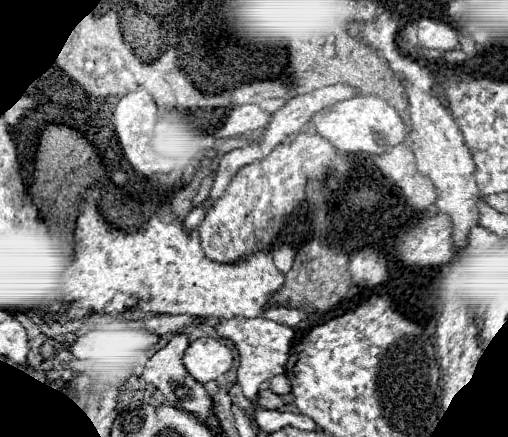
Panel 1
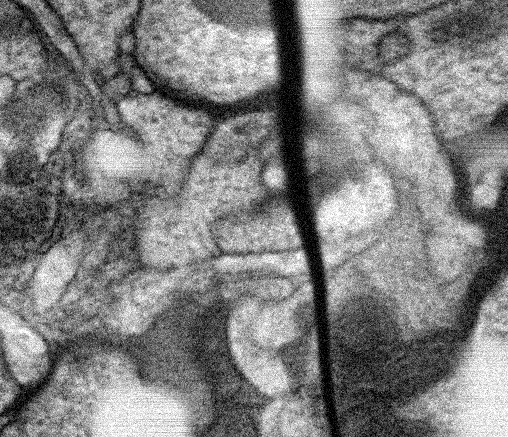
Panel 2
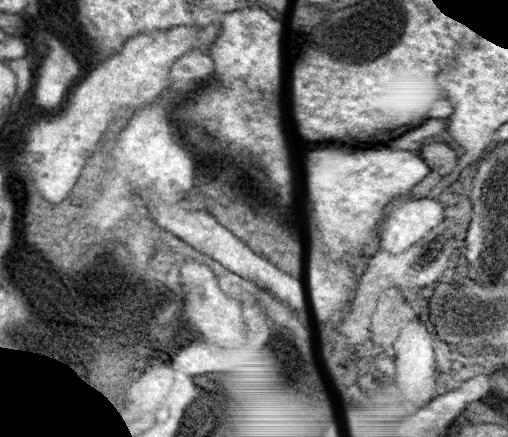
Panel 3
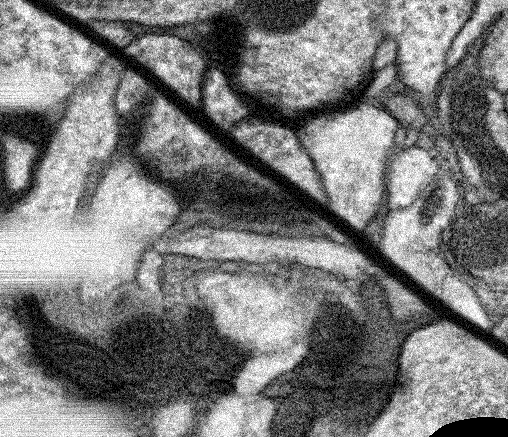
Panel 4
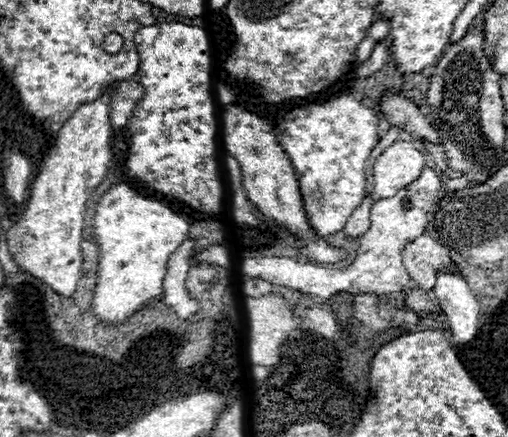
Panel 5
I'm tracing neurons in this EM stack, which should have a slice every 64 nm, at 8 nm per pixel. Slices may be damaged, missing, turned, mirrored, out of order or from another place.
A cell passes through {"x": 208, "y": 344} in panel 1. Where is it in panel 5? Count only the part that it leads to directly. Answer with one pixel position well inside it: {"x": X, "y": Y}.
{"x": 398, "y": 166}

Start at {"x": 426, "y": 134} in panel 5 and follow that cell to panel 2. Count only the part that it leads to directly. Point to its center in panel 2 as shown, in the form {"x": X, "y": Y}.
{"x": 117, "y": 86}

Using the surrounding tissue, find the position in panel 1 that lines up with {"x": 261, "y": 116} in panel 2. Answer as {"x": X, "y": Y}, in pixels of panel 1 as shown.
{"x": 319, "y": 308}

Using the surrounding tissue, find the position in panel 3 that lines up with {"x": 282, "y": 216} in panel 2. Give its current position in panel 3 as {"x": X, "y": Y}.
{"x": 268, "y": 216}

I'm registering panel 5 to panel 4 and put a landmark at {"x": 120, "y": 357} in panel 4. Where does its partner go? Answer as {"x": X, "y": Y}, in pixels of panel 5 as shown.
{"x": 129, "y": 363}

